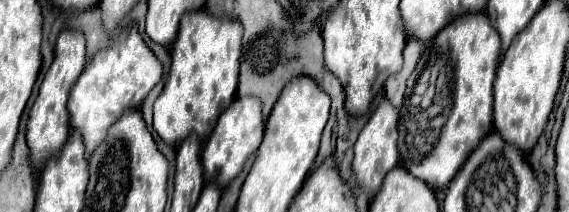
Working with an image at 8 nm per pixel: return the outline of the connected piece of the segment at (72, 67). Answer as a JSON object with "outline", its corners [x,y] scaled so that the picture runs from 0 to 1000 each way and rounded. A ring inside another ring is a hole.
{"outline":[[[116,132],[102,160],[98,189],[98,226],[95,226],[95,292],[84,321],[74,396],[70,396],[70,434],[67,462],[53,519],[49,547],[49,623],[46,623],[46,670],[53,698],[53,755],[56,783],[70,811],[77,764],[88,736],[98,736],[105,717],[105,698],[112,689],[120,632],[123,632],[123,538],[116,519],[116,481],[120,481],[120,434],[127,415],[127,396],[134,387],[134,368],[141,358],[141,340],[148,330],[151,302],[151,217],[148,217],[148,160],[141,142],[127,142]]]}

